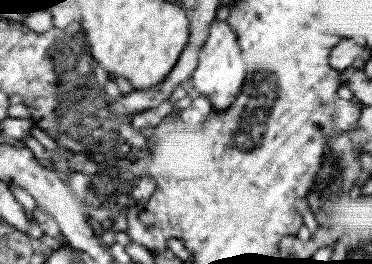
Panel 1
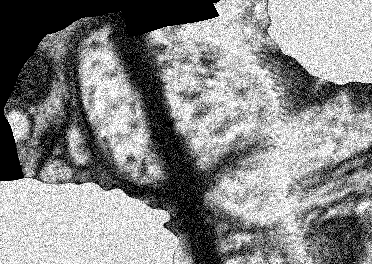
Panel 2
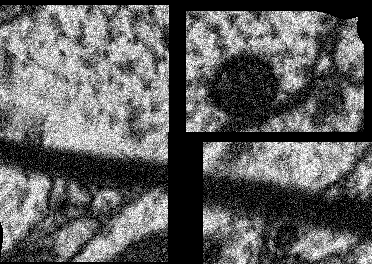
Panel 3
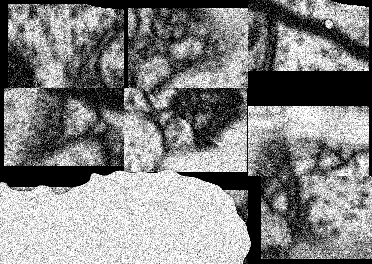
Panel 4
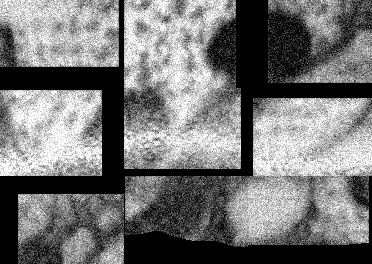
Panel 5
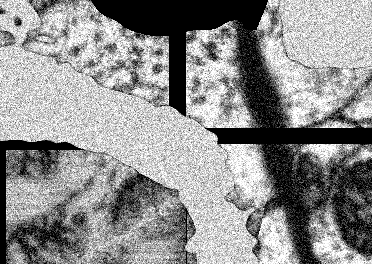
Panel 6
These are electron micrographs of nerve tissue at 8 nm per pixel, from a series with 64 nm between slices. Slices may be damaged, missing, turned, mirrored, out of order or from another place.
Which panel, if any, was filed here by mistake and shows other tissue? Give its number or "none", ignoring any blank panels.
1

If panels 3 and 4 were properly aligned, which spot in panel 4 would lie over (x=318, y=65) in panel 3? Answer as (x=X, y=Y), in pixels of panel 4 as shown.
(x=83, y=70)

